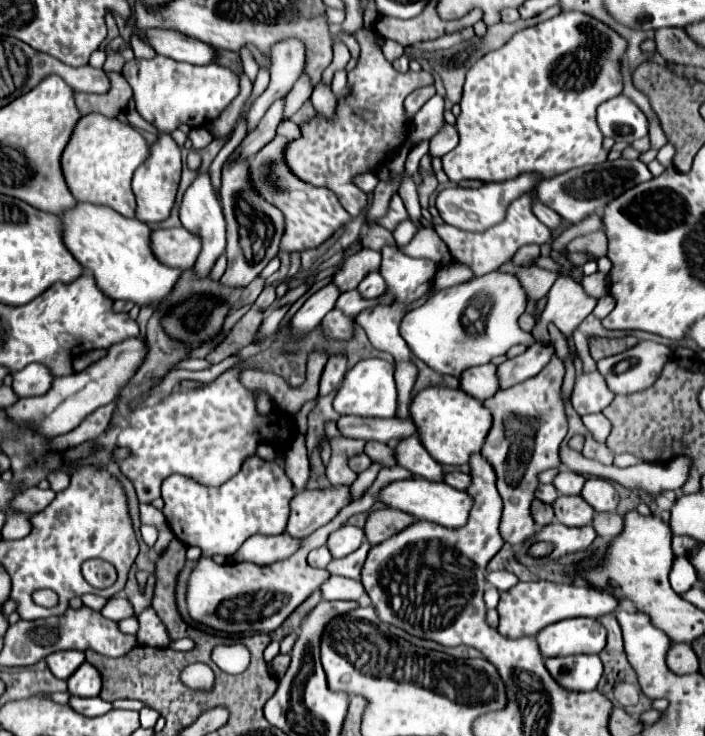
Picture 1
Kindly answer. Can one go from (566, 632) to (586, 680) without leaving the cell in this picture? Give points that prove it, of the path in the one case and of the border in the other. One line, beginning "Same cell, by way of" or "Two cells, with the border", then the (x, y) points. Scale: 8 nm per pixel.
Two cells, with the border (544, 659), (579, 654), (599, 655)

